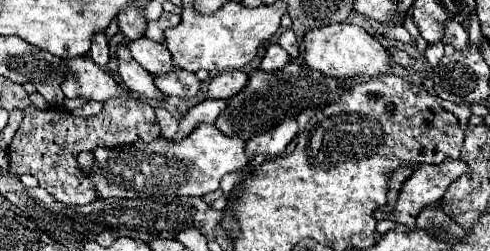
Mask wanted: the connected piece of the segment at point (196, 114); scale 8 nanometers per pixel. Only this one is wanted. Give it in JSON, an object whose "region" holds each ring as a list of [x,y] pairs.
{"region":[[[203,100],[201,104],[197,104],[195,108],[191,108],[179,122],[179,132],[175,134],[173,140],[181,140],[185,138],[197,124],[207,122],[207,124],[215,124],[217,116],[221,114],[221,110],[225,108],[225,100]]]}

